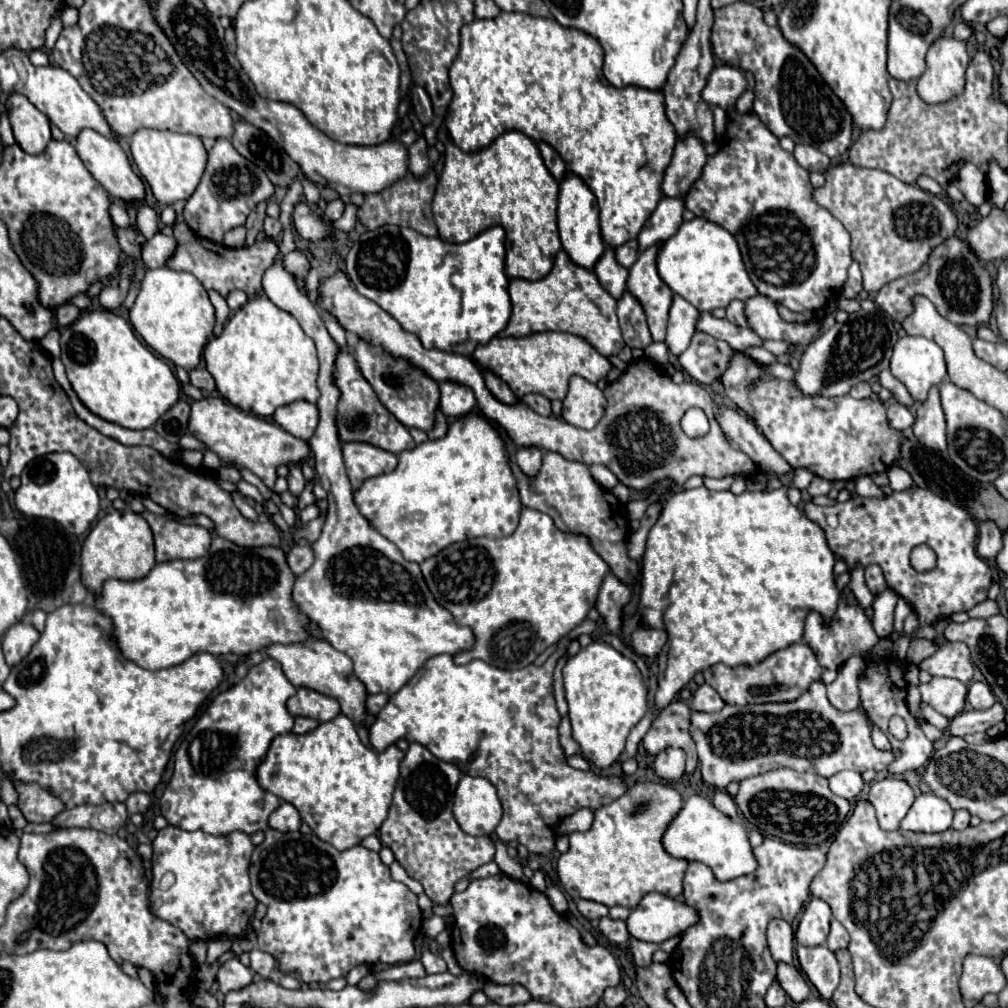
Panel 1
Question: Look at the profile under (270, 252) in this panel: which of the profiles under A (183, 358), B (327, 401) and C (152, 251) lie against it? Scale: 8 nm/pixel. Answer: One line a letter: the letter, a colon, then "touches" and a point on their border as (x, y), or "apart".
A: touches (190, 273)
B: touches (264, 274)
C: touches (174, 248)

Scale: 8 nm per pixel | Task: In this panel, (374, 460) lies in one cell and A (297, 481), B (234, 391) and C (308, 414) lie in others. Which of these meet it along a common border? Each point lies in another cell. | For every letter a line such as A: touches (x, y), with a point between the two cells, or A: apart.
A: apart
B: apart
C: apart

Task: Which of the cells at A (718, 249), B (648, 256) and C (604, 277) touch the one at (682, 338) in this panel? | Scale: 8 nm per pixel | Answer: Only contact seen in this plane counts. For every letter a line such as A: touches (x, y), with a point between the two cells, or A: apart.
A: touches (687, 301)
B: touches (667, 317)
C: apart

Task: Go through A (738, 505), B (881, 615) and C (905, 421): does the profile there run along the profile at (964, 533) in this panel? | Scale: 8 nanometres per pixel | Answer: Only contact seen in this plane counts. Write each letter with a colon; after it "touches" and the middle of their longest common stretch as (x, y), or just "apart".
A: touches (820, 529)
B: touches (894, 591)
C: apart

